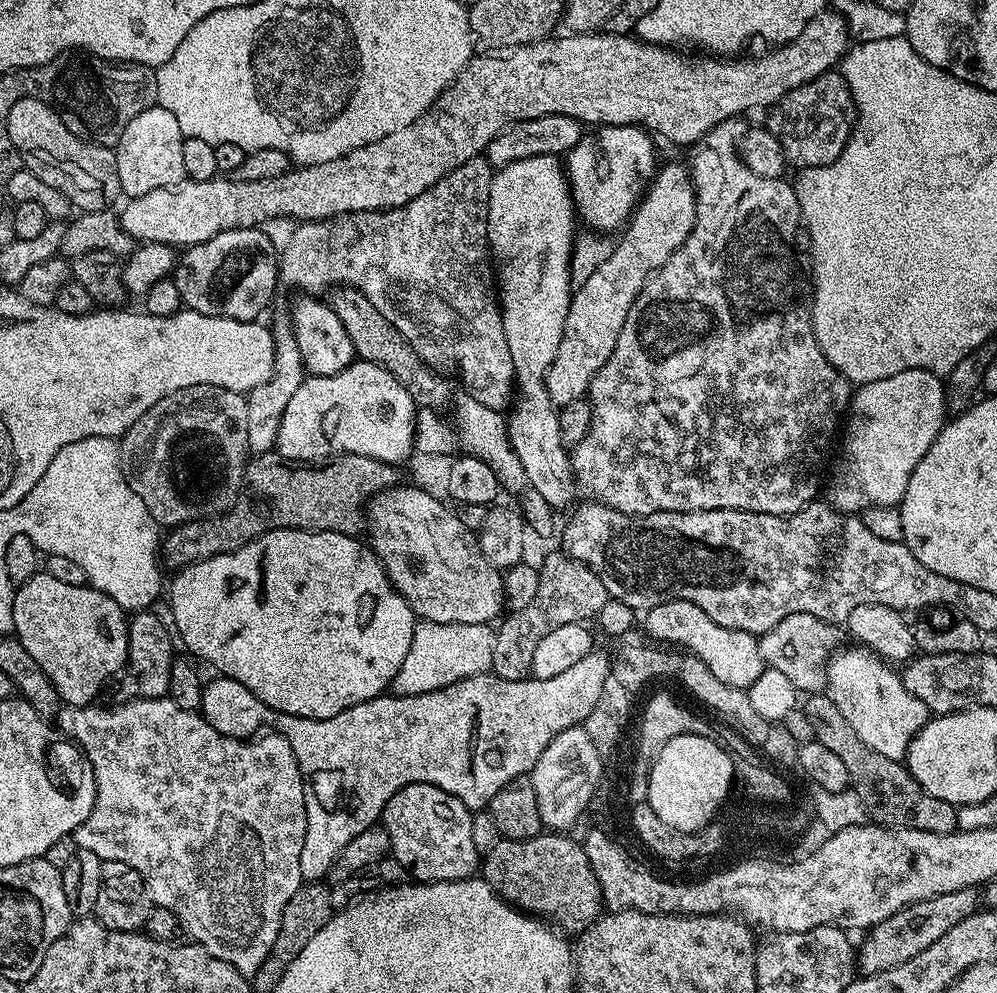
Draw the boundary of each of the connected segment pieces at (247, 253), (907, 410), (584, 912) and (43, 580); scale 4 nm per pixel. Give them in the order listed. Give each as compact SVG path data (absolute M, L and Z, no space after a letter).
M263 227L226 230L205 244L194 244L181 251L174 279L181 305L187 311L255 321L278 289L278 249L266 238Z
M921 368L906 370L902 374L894 374L894 378L882 378L878 382L859 385L852 393L852 403L848 405L842 439L838 444L840 457L836 460L836 469L833 472L831 469L830 479L826 484L827 503L840 512L849 514L863 514L867 508L890 508L899 505L900 499L906 494L906 486L910 482L914 466L922 462L926 450L930 450L945 423L946 384L933 372Z
M541 834L529 840L500 839L492 849L483 853L482 878L496 895L507 900L513 908L543 918L549 925L565 933L584 932L600 919L604 908L602 890L598 886L598 878L594 878L594 870L590 870L584 845L579 839L571 840L568 834Z
M43 570L36 571L25 584L19 585L12 597L12 632L15 639L20 640L34 662L46 670L46 678L54 682L54 690L58 690L61 701L73 708L93 703L96 695L103 690L104 683L127 665L128 621L124 608L118 606L114 598L88 584L69 586Z

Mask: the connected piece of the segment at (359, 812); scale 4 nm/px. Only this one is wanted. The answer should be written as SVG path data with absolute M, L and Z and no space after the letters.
M593 654L582 658L582 662L570 666L570 670L565 670L563 674L541 680L503 680L495 674L471 676L426 694L375 696L358 706L350 706L350 710L342 710L342 714L334 714L334 718L321 720L276 712L266 706L266 702L254 698L242 682L234 682L229 676L221 675L215 679L204 684L198 711L207 724L218 730L218 734L247 740L255 737L265 724L268 727L265 729L274 730L275 735L290 742L290 750L294 750L306 785L304 797L308 817L300 863L302 881L320 882L327 877L346 842L377 823L384 815L386 802L390 802L390 798L406 786L433 784L446 790L446 794L454 794L454 798L461 800L469 810L487 809L494 794L513 780L531 773L542 750L550 746L555 736L567 728L583 725L584 719L596 711L601 703L604 683L610 680L610 660L607 655Z

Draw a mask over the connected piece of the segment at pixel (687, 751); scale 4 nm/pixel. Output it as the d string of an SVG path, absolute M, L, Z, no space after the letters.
M681 734L674 736L655 753L651 762L646 791L648 797L646 803L652 813L666 826L676 831L698 832L713 823L717 819L716 811L724 804L728 791L732 788L732 762L733 757L717 741L712 741L708 736L692 736L693 734Z

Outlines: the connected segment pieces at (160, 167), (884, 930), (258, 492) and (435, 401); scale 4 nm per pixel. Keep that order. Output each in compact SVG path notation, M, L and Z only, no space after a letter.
M159 106L142 110L142 114L138 114L126 130L122 130L120 141L114 145L121 193L131 198L182 183L186 179L182 166L184 138L170 110Z
M975 888L954 890L950 894L935 896L922 902L914 902L898 914L886 918L886 922L878 922L867 929L868 941L858 948L858 968L865 976L873 976L882 970L890 970L902 966L902 962L910 962L914 954L922 954L926 946L938 942L946 930L958 926L958 922L976 912L980 906L980 894Z
M275 450L249 459L244 470L242 495L231 508L202 520L178 524L162 540L162 560L179 570L218 554L230 554L263 532L297 528L307 532L337 532L359 537L366 528L369 500L401 483L397 465L378 462L362 454L339 453L323 466L287 460Z
M347 286L337 287L331 296L330 305L345 326L346 334L353 340L353 346L356 348L355 355L359 359L369 360L390 370L390 374L394 374L398 378L398 382L402 382L402 386L406 386L406 390L416 399L417 405L421 409L447 406L447 382L432 373L435 371L418 355L414 346L410 346L410 342L406 342L406 338L402 338L400 331L373 306L370 298L366 298L356 288Z

